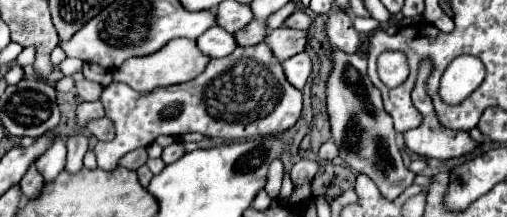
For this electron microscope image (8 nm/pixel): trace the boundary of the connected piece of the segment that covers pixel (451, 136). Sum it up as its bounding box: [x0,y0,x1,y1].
[403,63,479,159]

